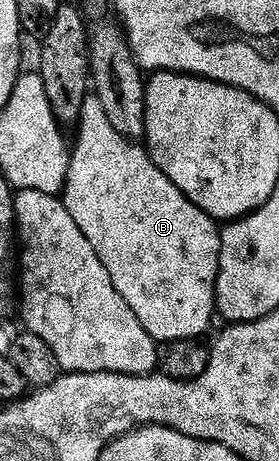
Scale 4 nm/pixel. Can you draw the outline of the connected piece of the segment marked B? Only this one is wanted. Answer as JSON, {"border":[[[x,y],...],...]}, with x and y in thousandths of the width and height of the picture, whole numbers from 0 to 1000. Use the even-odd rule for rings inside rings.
{"border":[[[351,213],[315,215],[312,232],[283,249],[276,284],[283,297],[262,304],[219,432],[247,464],[262,464],[262,482],[290,490],[290,508],[305,508],[333,542],[348,542],[348,560],[362,560],[376,586],[391,586],[419,638],[462,655],[462,672],[491,681],[491,698],[505,698],[573,748],[738,731],[756,692],[778,685],[771,614],[785,592],[792,495],[771,471],[677,438],[677,430],[591,386],[509,310],[459,304],[412,280]]]}

